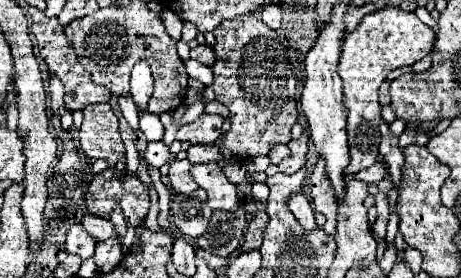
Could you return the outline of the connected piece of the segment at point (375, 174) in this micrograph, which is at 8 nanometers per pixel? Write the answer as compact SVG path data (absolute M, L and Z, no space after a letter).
M375 162L373 166L369 166L369 168L361 170L361 172L357 172L355 176L361 178L363 182L367 182L367 184L379 184L385 174L387 174L387 172L385 172L385 166L383 166L381 162Z

